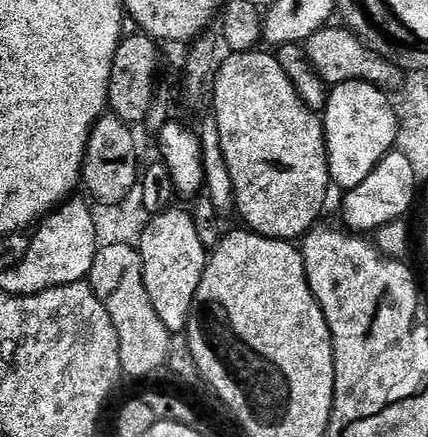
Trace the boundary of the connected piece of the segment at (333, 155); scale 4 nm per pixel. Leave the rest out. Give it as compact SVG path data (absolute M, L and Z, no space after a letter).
M343 82L340 86L331 86L331 95L327 98L327 111L322 111L323 130L327 134L327 163L331 173L332 183L340 186L340 191L346 192L357 188L361 180L365 180L375 171L375 166L385 155L392 153L396 145L400 121L396 107L384 91L370 86L368 82Z

